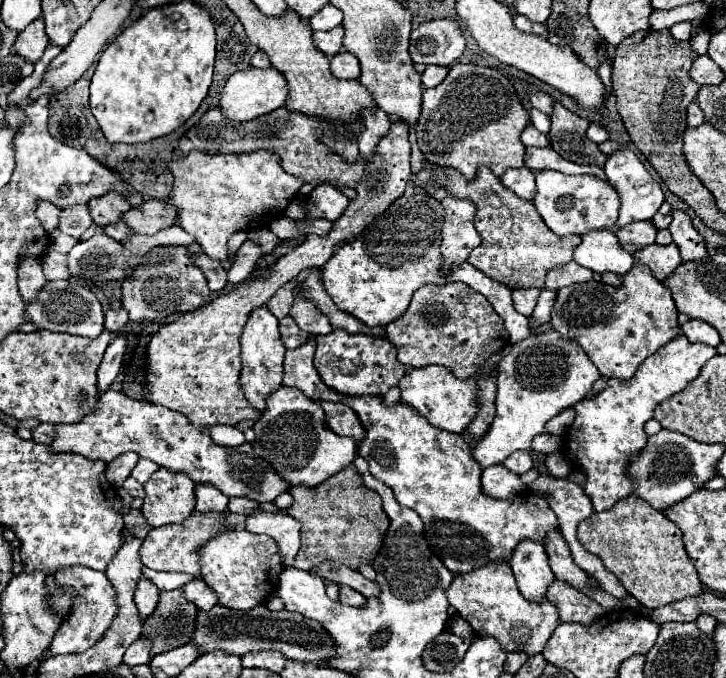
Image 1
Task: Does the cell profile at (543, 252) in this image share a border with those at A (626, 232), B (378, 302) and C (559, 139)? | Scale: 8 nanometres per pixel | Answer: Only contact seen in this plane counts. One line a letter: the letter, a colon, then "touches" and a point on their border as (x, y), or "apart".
A: apart
B: touches (489, 276)
C: apart

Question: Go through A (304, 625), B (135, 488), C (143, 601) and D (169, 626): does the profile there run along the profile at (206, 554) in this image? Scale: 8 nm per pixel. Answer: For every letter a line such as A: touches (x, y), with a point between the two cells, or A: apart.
A: touches (239, 610)
B: apart
C: apart
D: apart

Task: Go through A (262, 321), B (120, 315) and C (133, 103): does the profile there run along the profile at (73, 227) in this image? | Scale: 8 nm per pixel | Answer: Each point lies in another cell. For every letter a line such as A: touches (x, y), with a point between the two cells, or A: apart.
A: apart
B: apart
C: apart

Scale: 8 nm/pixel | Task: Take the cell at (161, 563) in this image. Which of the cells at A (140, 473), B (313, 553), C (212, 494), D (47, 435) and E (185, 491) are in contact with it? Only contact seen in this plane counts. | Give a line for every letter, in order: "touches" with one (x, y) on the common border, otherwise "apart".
A: apart
B: apart
C: touches (209, 511)
D: apart
E: touches (175, 523)

